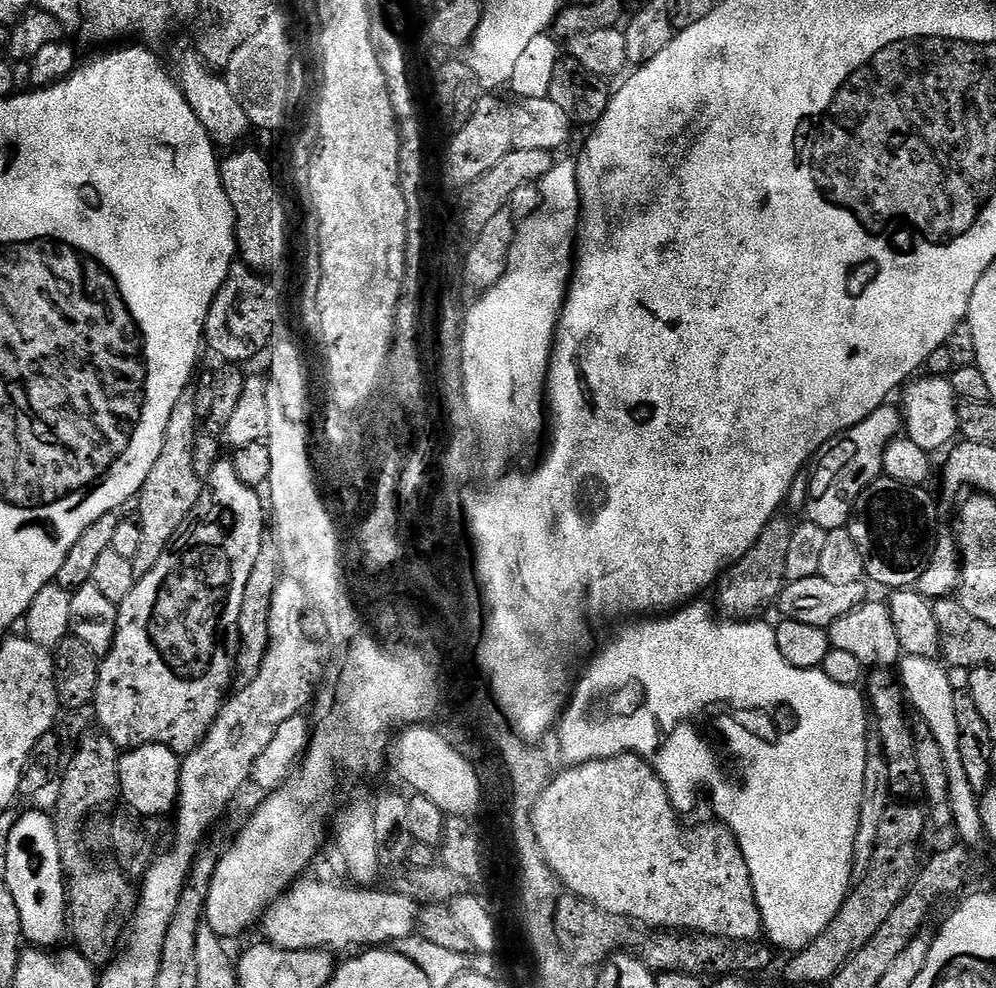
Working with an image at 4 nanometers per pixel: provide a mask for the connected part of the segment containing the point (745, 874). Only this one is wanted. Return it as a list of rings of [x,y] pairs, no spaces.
[[[631,754],[615,756],[605,760],[568,766],[565,769],[565,772],[558,773],[557,771],[545,789],[542,790],[537,804],[532,810],[532,826],[534,834],[537,835],[538,846],[541,847],[550,870],[560,879],[560,883],[571,895],[587,900],[589,904],[601,908],[603,912],[608,912],[611,916],[619,916],[622,920],[641,925],[649,930],[671,930],[677,934],[721,936],[737,942],[756,942],[761,939],[764,923],[758,910],[750,870],[746,866],[746,858],[731,830],[719,822],[704,824],[701,828],[694,829],[693,832],[688,828],[683,828],[680,825],[681,817],[678,815],[676,807],[672,805],[672,799],[669,798],[666,786],[660,781],[656,769],[648,765],[648,761],[643,760],[640,756]]]

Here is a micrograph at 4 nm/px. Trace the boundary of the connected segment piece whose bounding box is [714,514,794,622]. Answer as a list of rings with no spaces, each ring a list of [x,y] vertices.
[[[778,514],[768,523],[766,530],[746,550],[746,554],[736,564],[733,564],[715,585],[715,607],[720,607],[719,615],[737,622],[760,620],[768,607],[775,605],[780,599],[780,592],[785,586],[786,554],[790,547],[793,521],[788,521],[784,514]]]

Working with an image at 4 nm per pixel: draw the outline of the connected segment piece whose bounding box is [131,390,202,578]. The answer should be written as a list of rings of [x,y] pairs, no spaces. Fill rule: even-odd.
[[[189,390],[174,402],[174,410],[170,410],[170,422],[166,422],[166,434],[162,442],[162,454],[158,454],[158,462],[150,474],[146,474],[146,482],[142,486],[138,497],[140,504],[140,529],[142,530],[142,543],[138,554],[134,554],[132,565],[137,578],[144,576],[162,558],[162,554],[168,549],[172,539],[179,532],[180,527],[186,522],[186,518],[196,508],[200,497],[202,482],[198,474],[194,474],[194,442],[198,435],[198,429],[202,424],[202,412],[196,409],[195,391]]]

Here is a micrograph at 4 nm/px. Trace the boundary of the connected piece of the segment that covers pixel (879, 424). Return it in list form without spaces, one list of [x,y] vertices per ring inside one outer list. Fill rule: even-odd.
[[[885,406],[870,414],[848,432],[835,436],[826,442],[814,460],[814,475],[809,486],[807,519],[832,532],[847,525],[852,518],[856,499],[875,481],[881,479],[884,471],[884,451],[890,441],[902,432],[902,416],[892,406]]]

